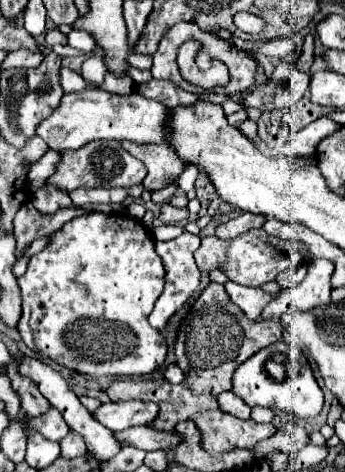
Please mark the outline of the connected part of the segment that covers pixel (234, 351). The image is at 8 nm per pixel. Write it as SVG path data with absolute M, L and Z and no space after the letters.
M209 282L201 294L195 298L195 302L191 304L191 312L189 312L189 320L185 316L185 320L179 324L177 330L177 340L175 340L175 356L177 356L177 366L183 370L185 380L181 384L169 384L165 378L163 380L117 380L107 388L107 396L111 398L111 402L125 402L125 400L143 400L143 402L155 402L159 406L159 412L155 416L155 420L149 424L149 428L155 430L163 430L169 432L175 428L175 424L179 420L187 420L193 418L197 428L201 430L201 448L205 452L221 453L232 450L233 448L247 449L253 448L259 440L269 438L269 434L273 434L275 426L273 424L257 424L251 418L249 420L239 420L227 412L223 412L219 408L217 396L223 390L229 390L231 386L231 376L237 370L239 364L243 364L247 358L251 358L257 350L263 350L265 346L281 340L281 324L277 320L249 320L245 316L245 312L235 306L229 298L229 294L225 292L223 284L217 282Z

